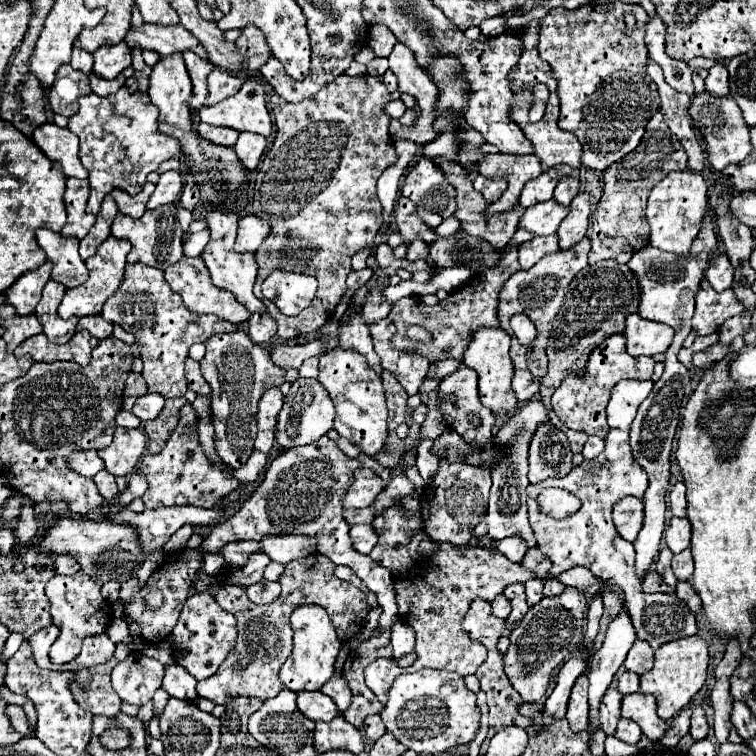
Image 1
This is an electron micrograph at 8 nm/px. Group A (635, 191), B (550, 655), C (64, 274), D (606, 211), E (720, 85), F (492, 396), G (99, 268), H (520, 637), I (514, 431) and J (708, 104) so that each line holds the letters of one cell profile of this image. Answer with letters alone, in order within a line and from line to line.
A D
B H
C
E
F
G
I
J

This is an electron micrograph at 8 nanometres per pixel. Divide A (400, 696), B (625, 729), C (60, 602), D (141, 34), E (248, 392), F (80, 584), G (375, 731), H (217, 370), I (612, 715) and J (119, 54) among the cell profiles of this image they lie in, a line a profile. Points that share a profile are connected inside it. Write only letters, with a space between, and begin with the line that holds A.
A
B
C F
D
E H
G
I
J

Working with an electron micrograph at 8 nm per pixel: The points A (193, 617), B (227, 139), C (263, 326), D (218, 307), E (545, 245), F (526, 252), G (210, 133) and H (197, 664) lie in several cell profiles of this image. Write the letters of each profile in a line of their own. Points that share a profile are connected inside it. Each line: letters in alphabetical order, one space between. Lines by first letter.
A H
B G
C
D
E F

